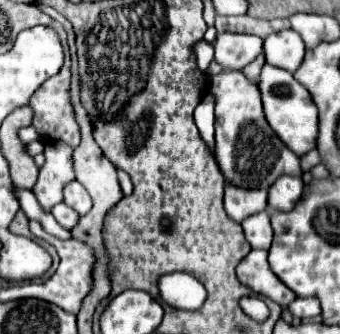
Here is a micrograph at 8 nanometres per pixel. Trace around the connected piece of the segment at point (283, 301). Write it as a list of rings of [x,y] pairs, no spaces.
[[[250,251],[238,263],[236,275],[240,283],[250,287],[254,293],[270,297],[280,307],[288,307],[296,299],[296,293],[284,287],[284,283],[280,283],[280,279],[272,273],[272,269],[268,267],[266,255],[268,255],[266,251]]]

